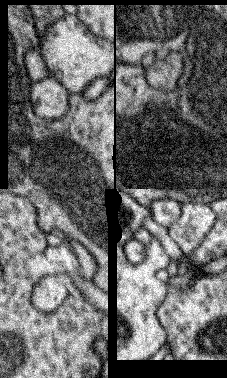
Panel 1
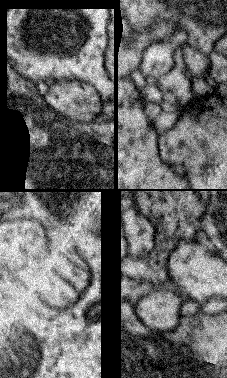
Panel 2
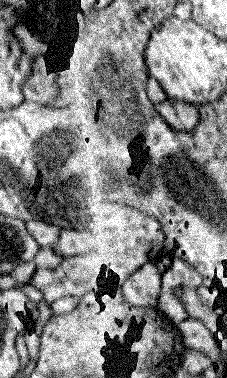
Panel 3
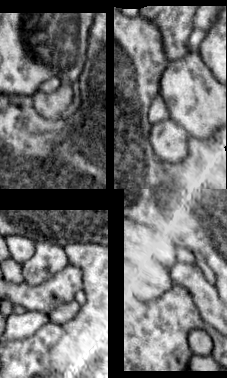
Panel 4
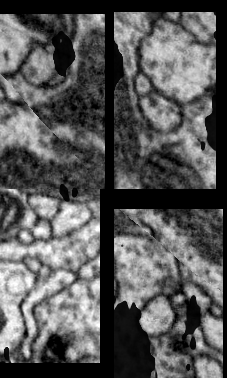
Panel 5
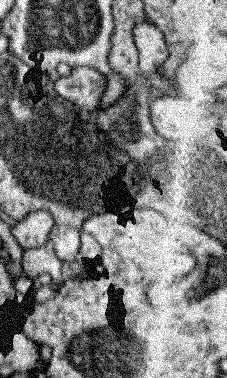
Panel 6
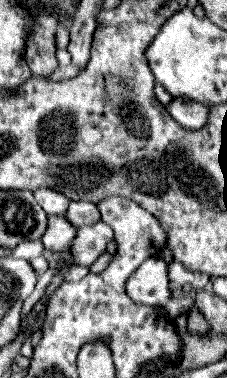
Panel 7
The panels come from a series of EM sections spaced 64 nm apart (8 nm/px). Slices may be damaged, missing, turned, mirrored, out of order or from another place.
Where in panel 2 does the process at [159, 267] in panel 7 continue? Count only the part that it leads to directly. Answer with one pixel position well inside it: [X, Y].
[56, 293]

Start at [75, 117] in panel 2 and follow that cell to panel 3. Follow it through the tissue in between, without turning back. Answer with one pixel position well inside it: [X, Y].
[41, 90]

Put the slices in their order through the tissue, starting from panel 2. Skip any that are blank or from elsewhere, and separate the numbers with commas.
2, 6, 1, 4, 5, 3, 7

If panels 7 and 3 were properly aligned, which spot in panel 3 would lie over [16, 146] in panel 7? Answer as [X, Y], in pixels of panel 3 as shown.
[8, 173]

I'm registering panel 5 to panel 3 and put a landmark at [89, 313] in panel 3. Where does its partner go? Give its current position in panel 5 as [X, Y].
[88, 283]

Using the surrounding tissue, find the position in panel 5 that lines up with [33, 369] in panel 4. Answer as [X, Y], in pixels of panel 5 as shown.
[61, 328]

